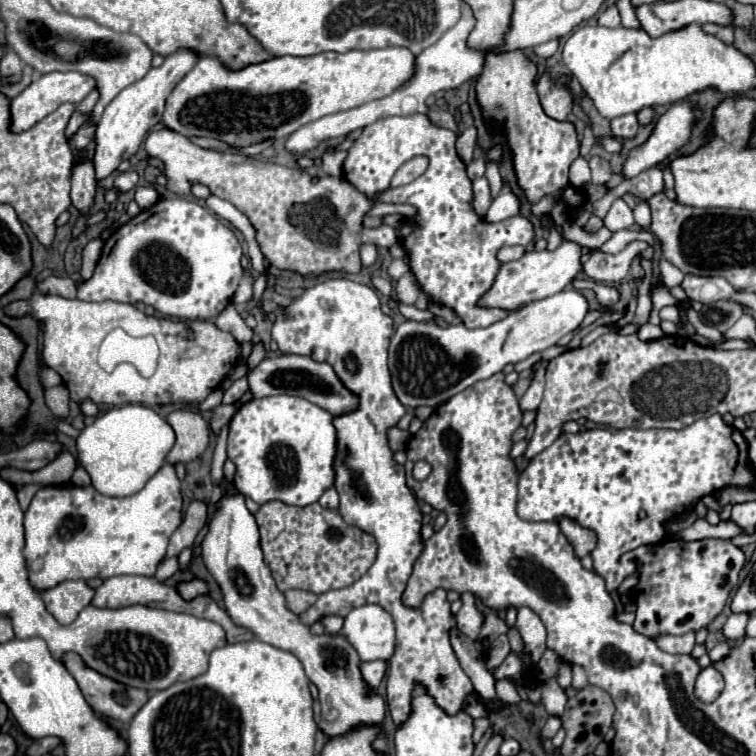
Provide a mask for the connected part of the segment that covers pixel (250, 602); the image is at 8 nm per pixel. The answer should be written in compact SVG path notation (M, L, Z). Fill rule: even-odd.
M243 495L225 497L217 503L209 533L203 543L203 561L211 575L217 579L229 617L239 627L247 627L255 639L271 643L277 649L293 653L309 677L309 681L319 689L321 701L321 723L319 729L325 737L347 735L363 725L383 727L385 721L385 701L373 691L361 675L361 659L357 651L341 635L315 635L301 623L301 619L285 607L285 595L277 589L269 567L263 563L263 553L259 547L259 531L255 517L247 511Z

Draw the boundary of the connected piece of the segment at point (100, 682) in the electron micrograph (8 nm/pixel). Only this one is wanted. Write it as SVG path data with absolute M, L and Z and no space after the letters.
M67 653L63 661L69 673L79 683L87 703L99 715L109 717L115 723L129 723L135 717L137 709L141 709L141 705L145 705L145 701L149 699L149 693L145 689L127 687L93 669L87 669L75 653Z

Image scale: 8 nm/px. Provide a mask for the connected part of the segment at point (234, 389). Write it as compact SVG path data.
M243 377L243 379L237 379L227 391L225 391L225 395L223 395L223 405L233 405L233 403L237 403L241 397L243 397L243 393L247 391L247 379Z

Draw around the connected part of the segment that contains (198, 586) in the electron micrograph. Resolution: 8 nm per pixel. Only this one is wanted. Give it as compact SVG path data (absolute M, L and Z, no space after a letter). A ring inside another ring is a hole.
M191 579L191 581L181 581L177 583L177 593L181 593L181 597L185 597L185 601L193 601L193 597L199 595L209 595L209 585L205 579Z

